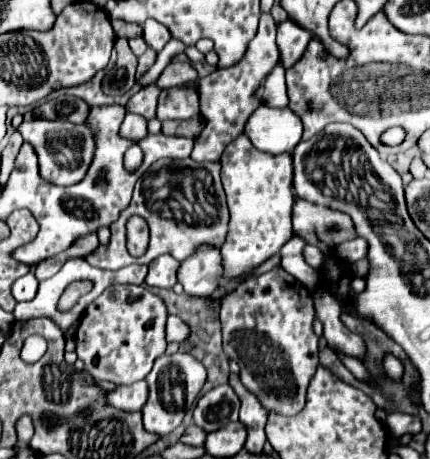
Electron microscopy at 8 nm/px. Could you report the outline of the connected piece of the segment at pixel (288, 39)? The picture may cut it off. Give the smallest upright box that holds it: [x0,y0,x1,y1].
[277,19,311,69]

